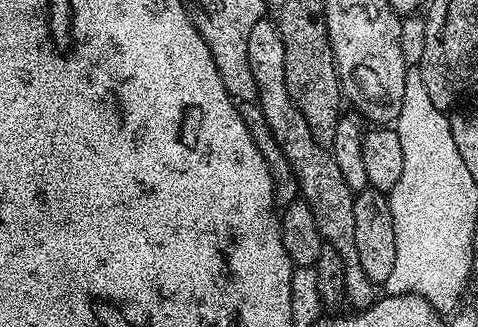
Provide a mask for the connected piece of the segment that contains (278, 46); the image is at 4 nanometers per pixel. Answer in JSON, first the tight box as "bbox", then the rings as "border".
{"bbox":[248,16,376,310],"border":[[[263,16],[248,36],[248,65],[252,67],[252,76],[256,76],[258,107],[264,112],[276,144],[280,144],[290,169],[298,178],[301,197],[312,208],[312,216],[316,216],[316,228],[320,228],[322,241],[340,252],[340,260],[346,273],[345,301],[351,302],[354,310],[368,308],[376,300],[376,284],[368,280],[368,276],[364,276],[364,268],[360,268],[360,255],[356,252],[355,191],[350,190],[348,184],[344,184],[344,176],[336,165],[333,153],[327,147],[321,146],[316,136],[312,136],[312,128],[308,128],[304,112],[300,112],[292,96],[288,96],[288,84],[284,80],[284,40],[280,40],[278,27],[269,17]]]}

